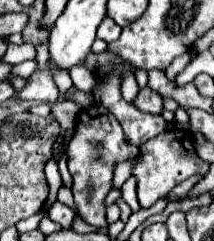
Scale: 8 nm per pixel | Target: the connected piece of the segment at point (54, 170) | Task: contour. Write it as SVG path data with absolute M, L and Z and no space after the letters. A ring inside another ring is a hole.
M52 158L46 164L46 178L48 178L48 184L50 184L50 196L48 196L48 202L46 202L44 208L50 208L56 202L56 194L62 186L62 178L60 178L60 172L58 172L58 158Z

